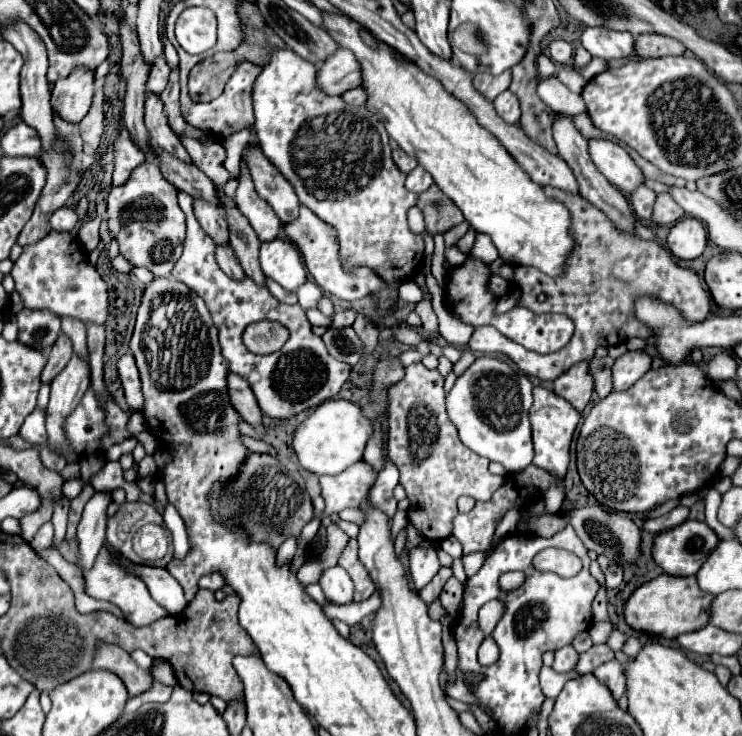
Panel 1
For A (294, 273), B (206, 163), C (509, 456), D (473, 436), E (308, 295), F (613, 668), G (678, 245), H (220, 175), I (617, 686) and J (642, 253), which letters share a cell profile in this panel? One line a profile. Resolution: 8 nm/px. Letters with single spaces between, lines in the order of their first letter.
A
B H
C D
E
F I
G
J

